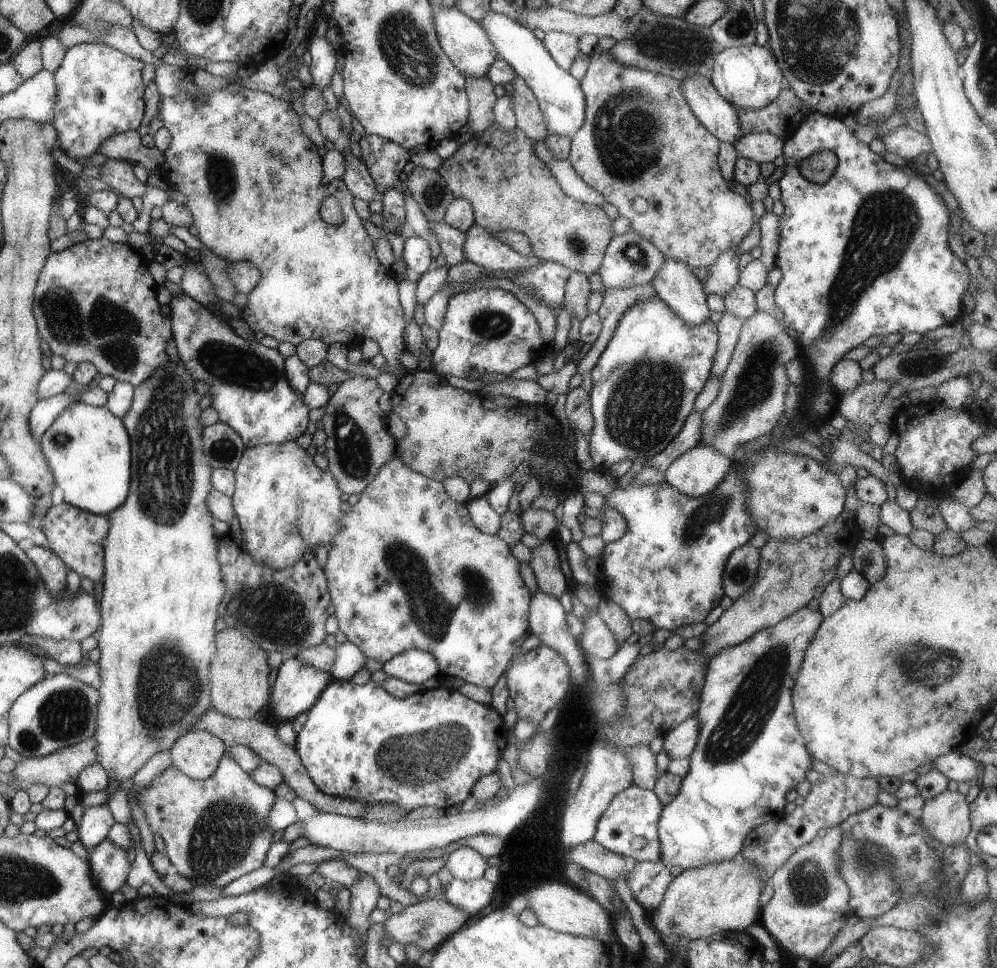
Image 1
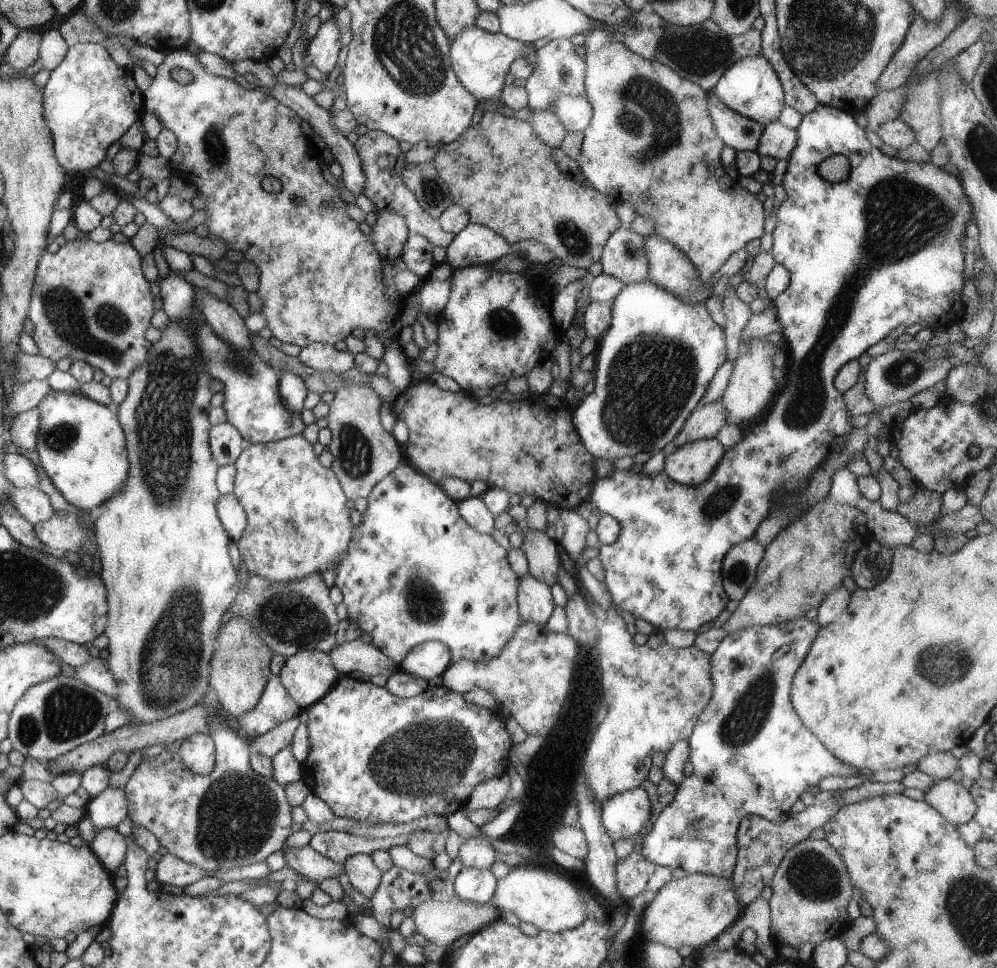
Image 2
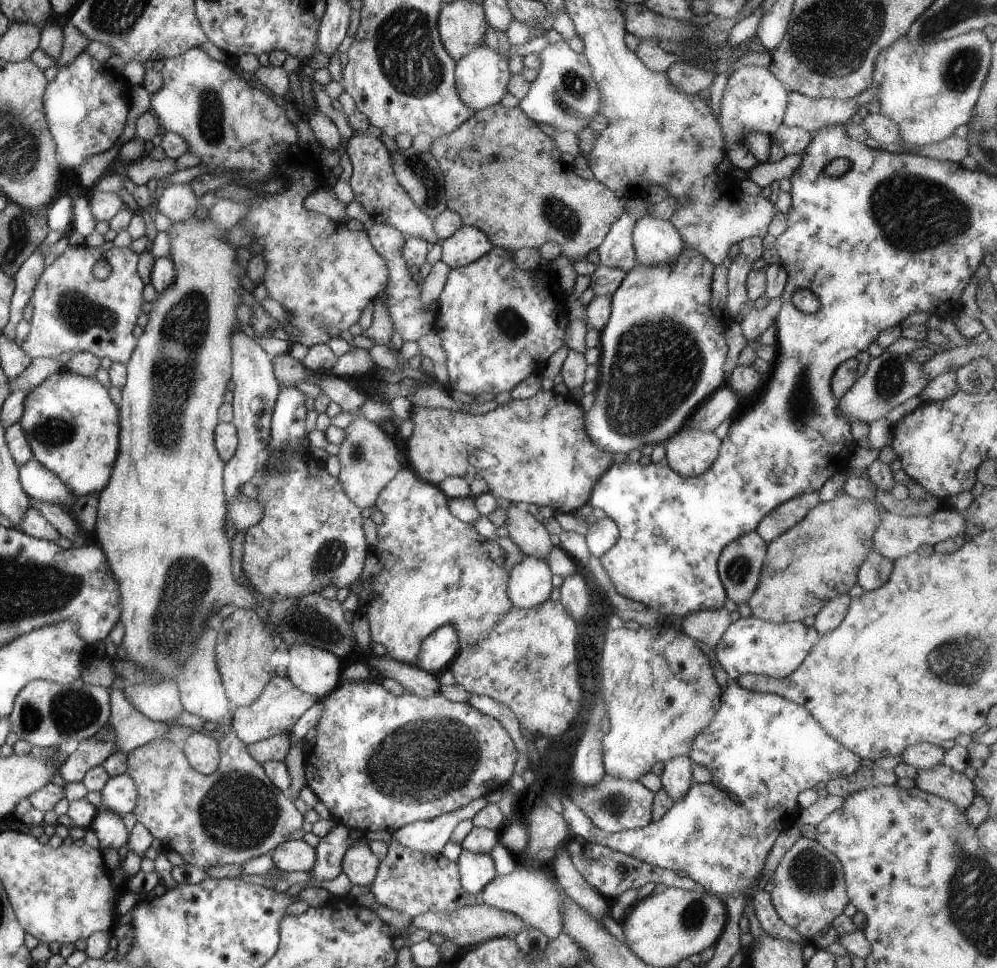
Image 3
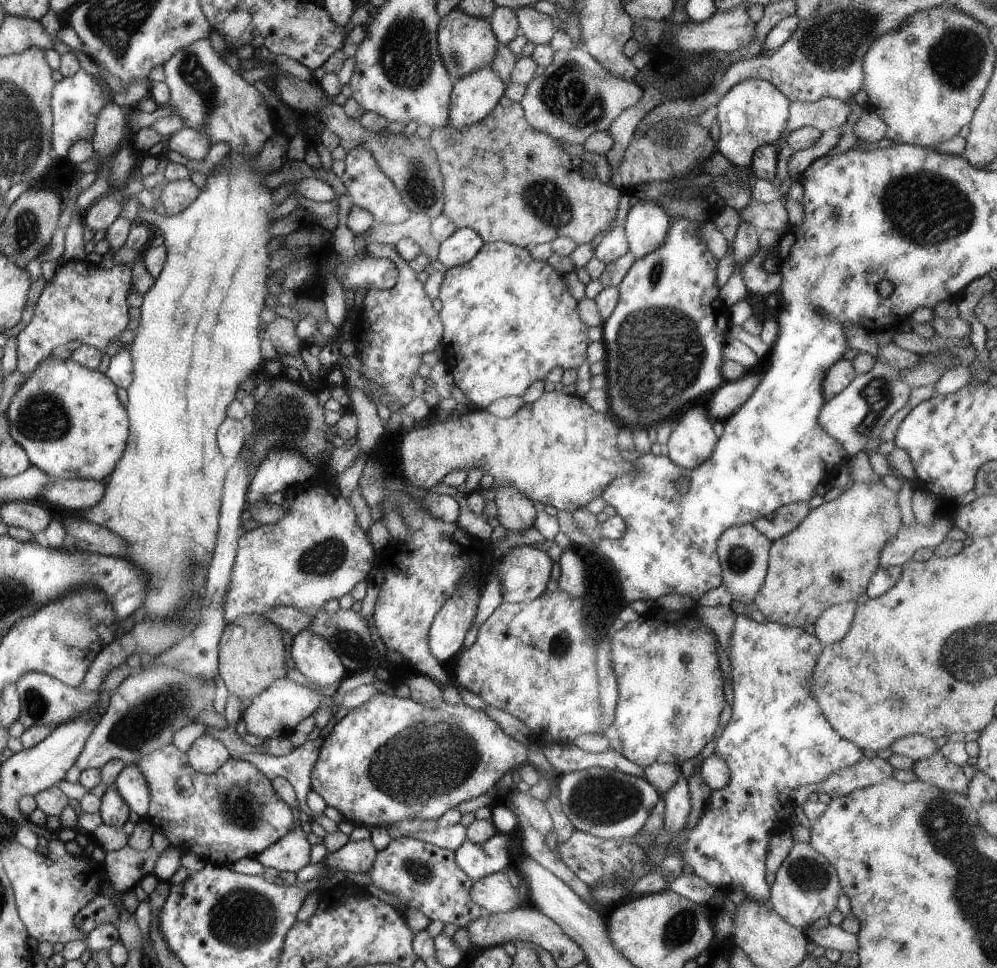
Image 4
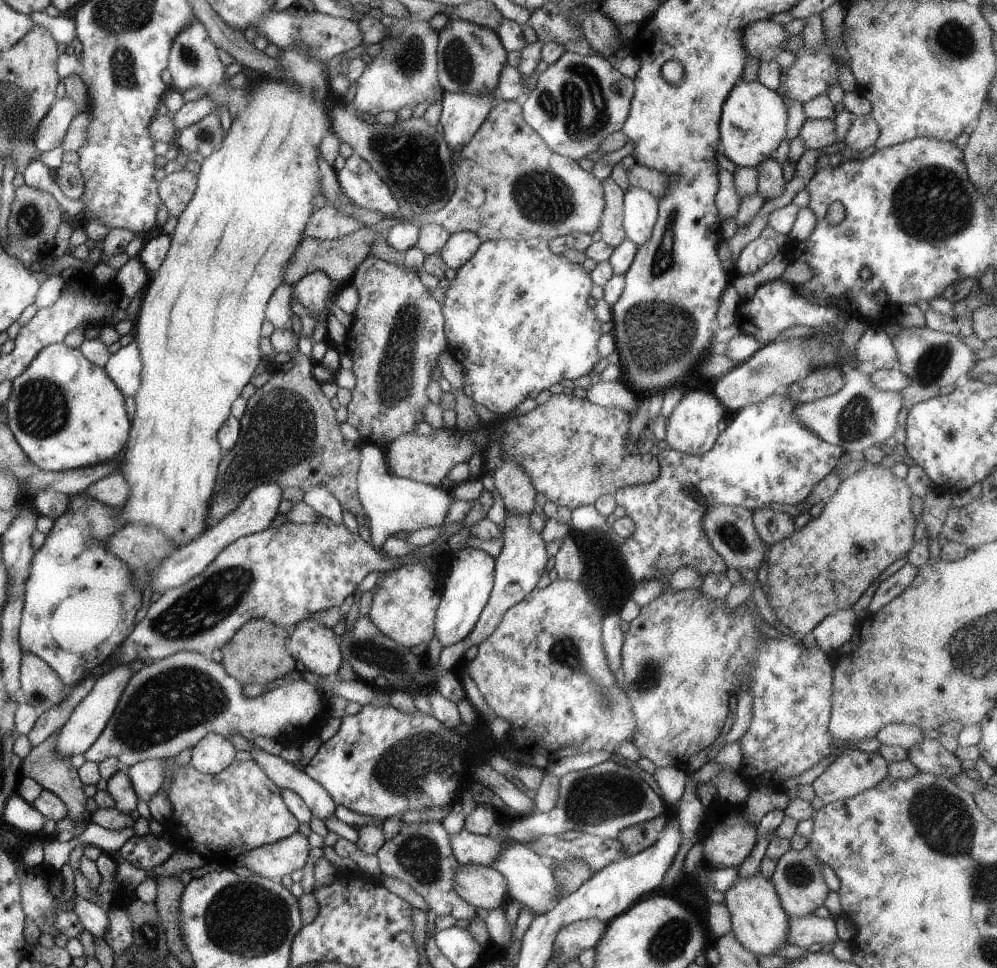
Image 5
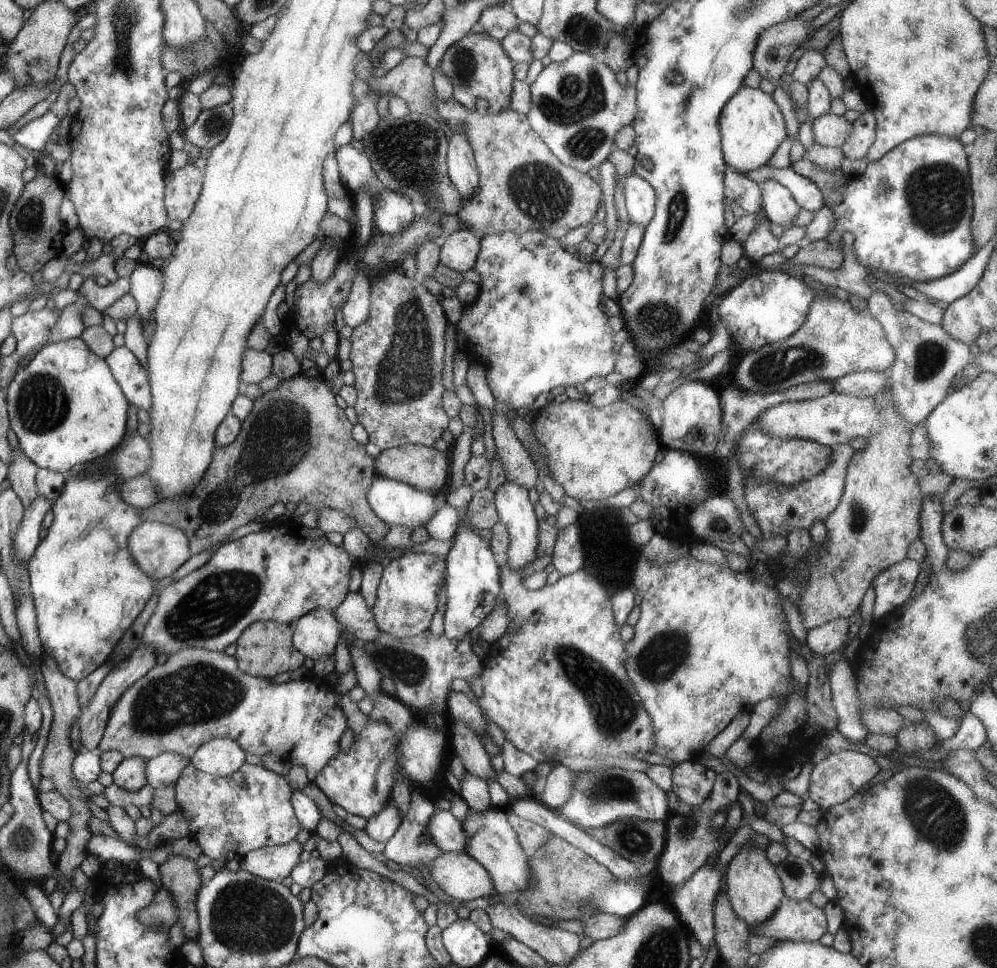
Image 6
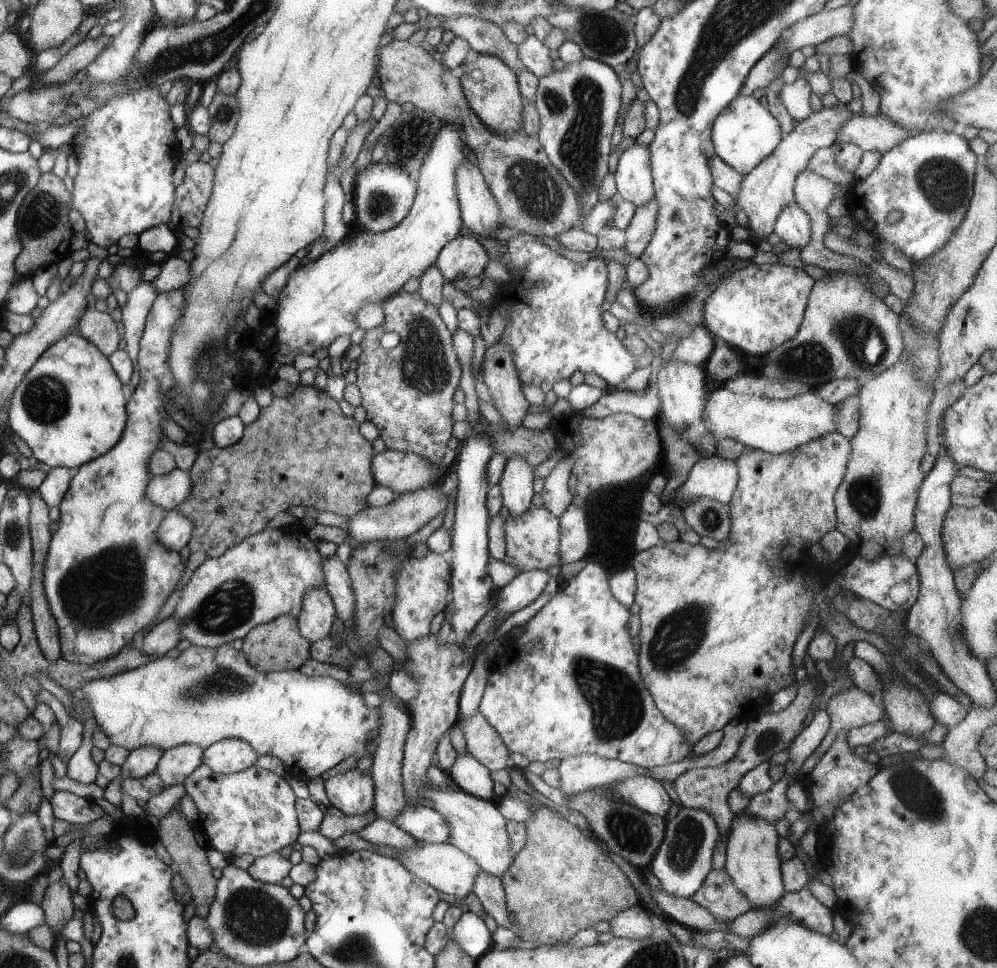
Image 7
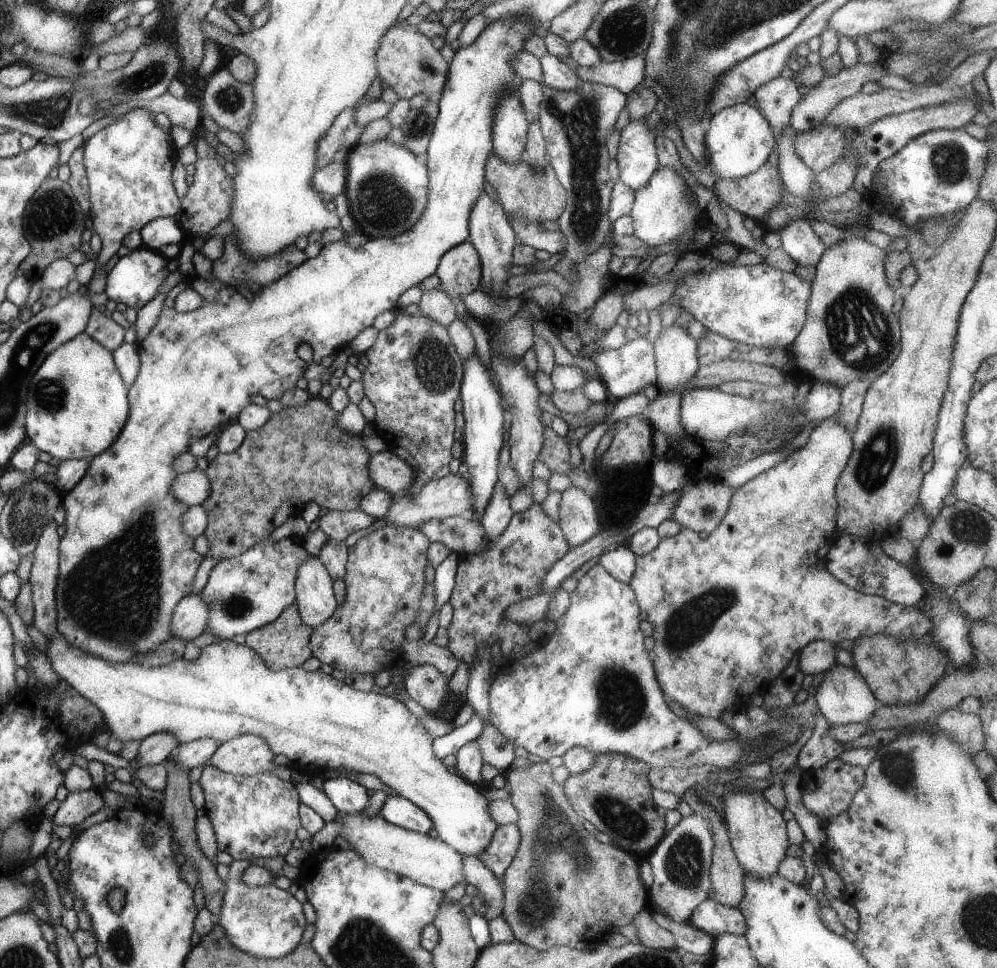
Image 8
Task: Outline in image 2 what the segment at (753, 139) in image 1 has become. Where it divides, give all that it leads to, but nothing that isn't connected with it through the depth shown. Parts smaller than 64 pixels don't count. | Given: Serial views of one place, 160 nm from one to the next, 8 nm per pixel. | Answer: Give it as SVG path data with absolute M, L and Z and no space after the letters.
M779 121L770 122L763 127L758 148L754 152L760 158L787 160L796 148L796 140L798 140L796 129L788 128Z

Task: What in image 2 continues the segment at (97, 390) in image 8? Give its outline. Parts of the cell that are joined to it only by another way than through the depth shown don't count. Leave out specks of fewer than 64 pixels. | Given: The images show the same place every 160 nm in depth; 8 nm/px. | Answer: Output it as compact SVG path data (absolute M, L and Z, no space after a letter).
M56 390L50 392L37 408L40 410L42 422L38 430L36 454L40 457L40 464L48 478L70 505L80 510L96 512L106 500L112 500L112 496L118 496L126 488L126 480L129 480L131 471L128 440L115 408L98 404L80 394Z

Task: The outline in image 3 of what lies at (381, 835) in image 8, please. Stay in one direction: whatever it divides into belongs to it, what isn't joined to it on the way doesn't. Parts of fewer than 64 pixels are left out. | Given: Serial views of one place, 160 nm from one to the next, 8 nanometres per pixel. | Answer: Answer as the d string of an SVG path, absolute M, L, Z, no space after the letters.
M517 865L512 873L496 875L478 894L479 902L511 912L519 916L528 926L543 932L549 940L554 940L562 933L563 912L561 886L554 876L544 871L543 865L523 867Z

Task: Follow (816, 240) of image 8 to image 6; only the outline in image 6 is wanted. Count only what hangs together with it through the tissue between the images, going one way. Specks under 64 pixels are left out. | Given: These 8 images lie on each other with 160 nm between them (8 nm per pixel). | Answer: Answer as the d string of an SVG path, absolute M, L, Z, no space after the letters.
M766 179L760 184L762 208L765 217L771 222L789 228L802 210L788 187L774 179Z

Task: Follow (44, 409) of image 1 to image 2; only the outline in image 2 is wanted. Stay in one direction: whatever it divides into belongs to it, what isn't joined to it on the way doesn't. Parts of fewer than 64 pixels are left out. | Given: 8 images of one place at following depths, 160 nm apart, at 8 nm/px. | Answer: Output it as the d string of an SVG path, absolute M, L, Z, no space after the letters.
M37 407L18 414L10 424L7 437L20 450L36 451L40 422L42 422L42 416L40 416L40 410Z

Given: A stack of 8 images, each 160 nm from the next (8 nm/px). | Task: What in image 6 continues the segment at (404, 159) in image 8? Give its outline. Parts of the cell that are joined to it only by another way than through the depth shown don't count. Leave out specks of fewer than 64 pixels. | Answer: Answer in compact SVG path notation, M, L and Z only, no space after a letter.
M386 189L373 200L373 224L377 232L399 233L415 218L410 197L401 192Z

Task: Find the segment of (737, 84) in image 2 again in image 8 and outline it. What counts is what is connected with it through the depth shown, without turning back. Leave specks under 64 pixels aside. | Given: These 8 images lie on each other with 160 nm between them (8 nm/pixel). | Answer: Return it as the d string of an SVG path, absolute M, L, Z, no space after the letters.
M738 103L714 113L708 120L704 144L713 172L720 179L743 179L766 164L776 146L773 128L762 111L746 103Z

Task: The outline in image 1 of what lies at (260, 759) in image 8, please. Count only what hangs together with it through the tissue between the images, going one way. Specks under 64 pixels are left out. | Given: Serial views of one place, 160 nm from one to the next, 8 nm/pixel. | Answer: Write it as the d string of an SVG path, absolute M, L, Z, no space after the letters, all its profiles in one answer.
M188 731L170 749L174 766L189 777L204 780L216 772L226 748L220 737L208 731Z

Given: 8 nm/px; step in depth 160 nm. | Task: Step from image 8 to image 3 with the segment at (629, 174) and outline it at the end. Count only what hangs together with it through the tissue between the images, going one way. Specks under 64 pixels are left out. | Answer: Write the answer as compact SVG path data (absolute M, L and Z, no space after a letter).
M652 211L635 221L633 247L640 265L650 266L675 261L685 242L670 219L651 215Z

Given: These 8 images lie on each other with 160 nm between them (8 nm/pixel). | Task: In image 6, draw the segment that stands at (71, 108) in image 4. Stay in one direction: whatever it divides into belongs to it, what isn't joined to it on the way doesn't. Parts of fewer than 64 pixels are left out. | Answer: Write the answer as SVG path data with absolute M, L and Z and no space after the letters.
M49 110L43 116L30 121L22 128L20 127L11 136L12 142L26 148L26 150L42 152L43 147L49 141L50 135L54 132L54 128L61 122L57 116L58 110Z

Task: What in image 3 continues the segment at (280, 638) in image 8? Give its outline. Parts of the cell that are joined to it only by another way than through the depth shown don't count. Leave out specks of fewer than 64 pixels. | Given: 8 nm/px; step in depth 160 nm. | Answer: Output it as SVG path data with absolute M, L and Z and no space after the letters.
M234 607L233 612L219 621L217 627L215 653L226 696L234 708L247 707L260 698L261 692L275 675L274 668L268 664L270 654L274 654L276 650L275 638L272 638L271 630L264 626L256 611L250 609Z

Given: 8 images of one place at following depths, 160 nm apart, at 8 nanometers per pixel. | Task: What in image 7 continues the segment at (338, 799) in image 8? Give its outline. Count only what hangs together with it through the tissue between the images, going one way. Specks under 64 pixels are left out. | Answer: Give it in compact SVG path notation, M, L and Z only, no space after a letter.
M357 768L326 779L324 786L328 800L346 816L363 815L374 808L374 783L371 775L363 776Z

